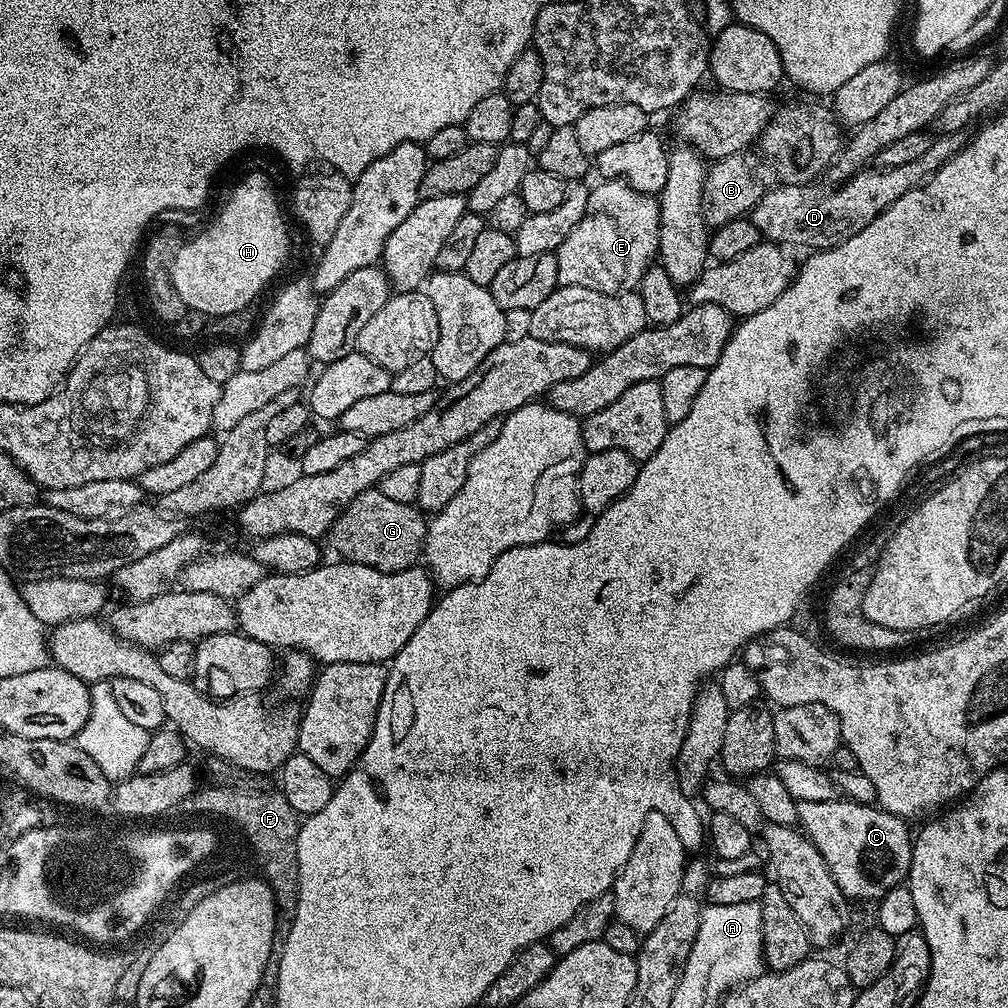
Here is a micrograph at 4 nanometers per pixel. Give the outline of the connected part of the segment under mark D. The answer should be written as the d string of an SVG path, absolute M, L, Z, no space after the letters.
M960 134L937 135L926 154L917 161L883 170L869 167L843 181L833 192L811 192L808 186L780 184L761 195L759 202L752 207L750 219L754 226L758 226L765 241L781 246L793 244L796 248L807 250L833 248L846 238L866 230L866 226L870 226L882 210L932 177L965 143L965 137Z

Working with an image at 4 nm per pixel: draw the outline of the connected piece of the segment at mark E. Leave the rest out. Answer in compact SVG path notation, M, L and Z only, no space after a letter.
M605 179L604 184L593 187L588 194L588 212L570 230L566 242L556 249L558 262L558 285L586 286L586 290L598 290L611 296L617 292L630 292L639 289L640 280L653 263L660 246L660 206L656 196L646 196L635 192L623 180Z

